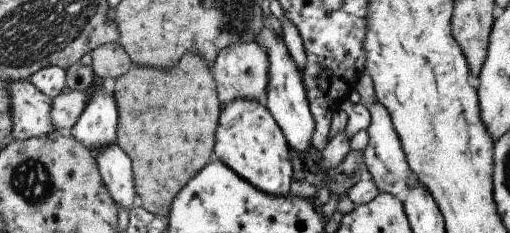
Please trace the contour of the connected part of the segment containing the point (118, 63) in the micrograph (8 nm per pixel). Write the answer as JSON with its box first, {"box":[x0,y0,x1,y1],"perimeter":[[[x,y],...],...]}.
{"box":[90,41,131,79],"perimeter":[[[117,41],[95,47],[90,52],[90,57],[92,73],[98,79],[106,77],[116,79],[130,69],[131,61]]]}

